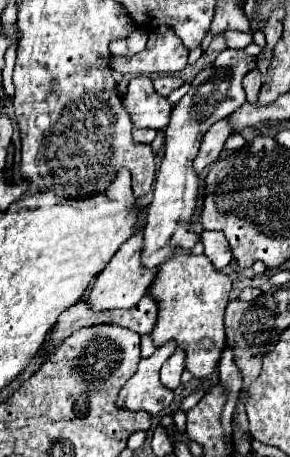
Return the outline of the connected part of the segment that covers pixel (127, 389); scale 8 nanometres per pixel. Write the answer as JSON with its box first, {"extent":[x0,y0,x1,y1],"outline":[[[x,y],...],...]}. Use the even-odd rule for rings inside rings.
{"extent":[116,342,176,414],"outline":[[[166,342],[164,346],[156,348],[150,358],[142,358],[138,364],[138,372],[122,386],[116,404],[118,408],[126,408],[132,412],[146,410],[150,414],[158,414],[160,410],[172,404],[174,392],[170,392],[160,382],[160,368],[176,350],[174,342]]]}

